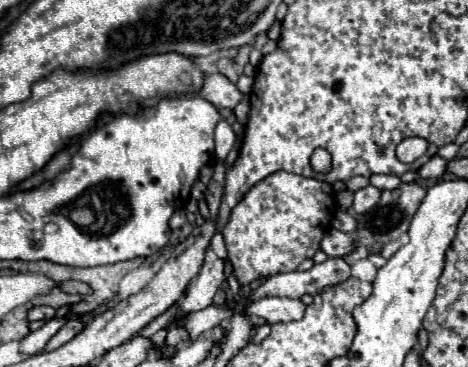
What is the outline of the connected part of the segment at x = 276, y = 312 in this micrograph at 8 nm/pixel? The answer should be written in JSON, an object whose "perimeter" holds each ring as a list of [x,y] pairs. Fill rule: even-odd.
{"perimeter":[[[262,298],[252,302],[244,312],[250,316],[260,316],[268,324],[278,324],[278,322],[292,322],[300,320],[304,316],[304,304],[302,300],[296,298]]]}

